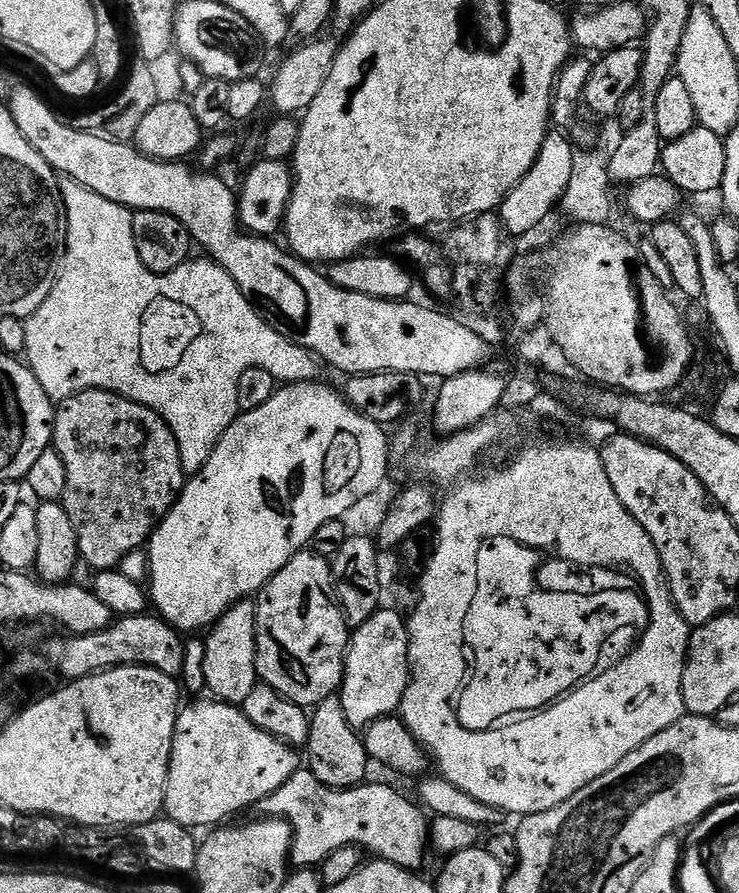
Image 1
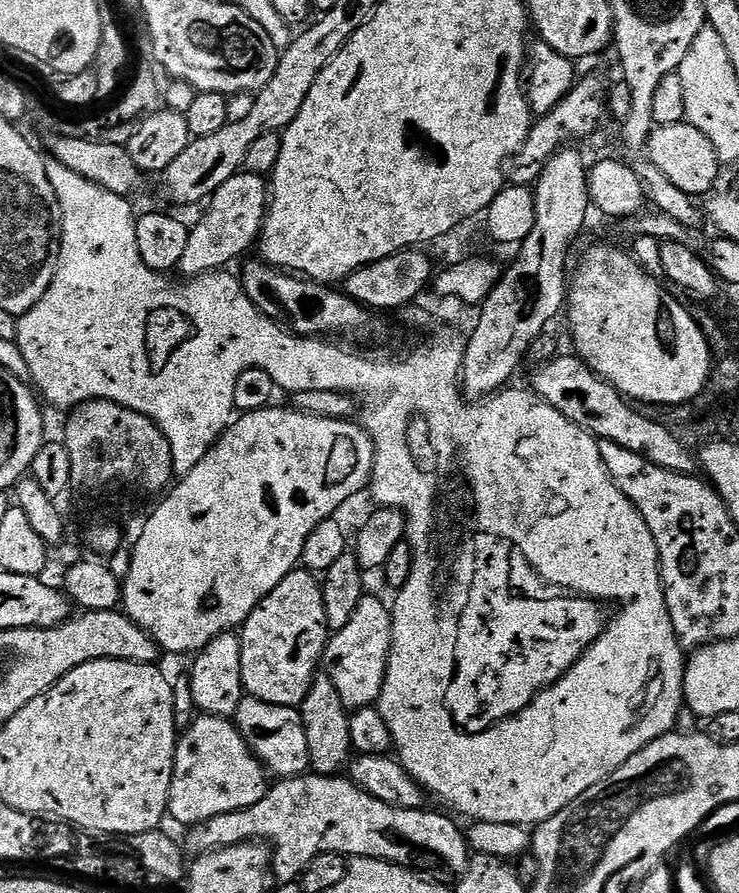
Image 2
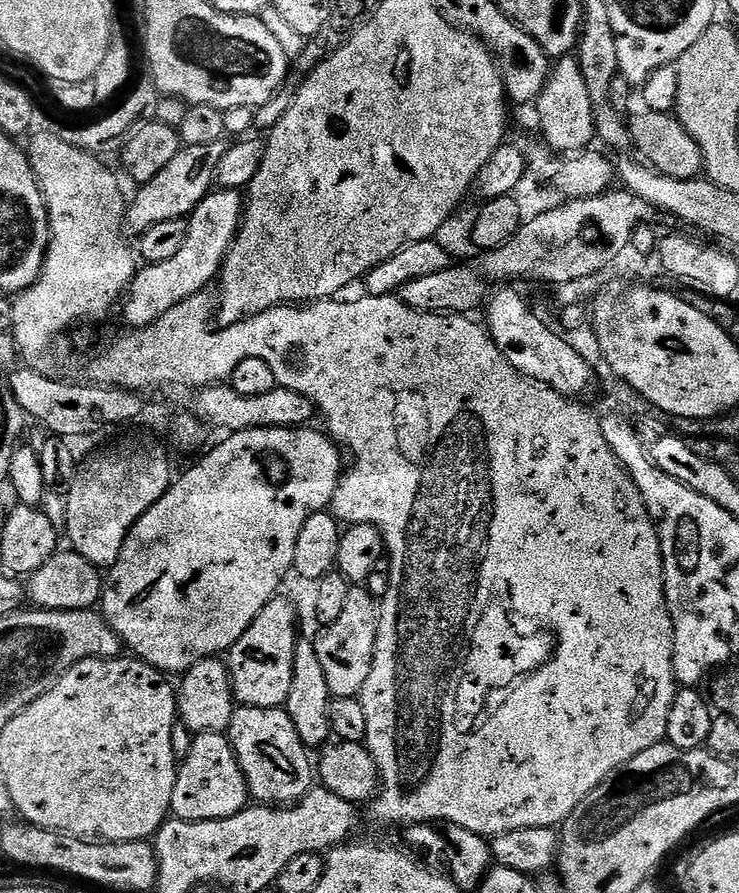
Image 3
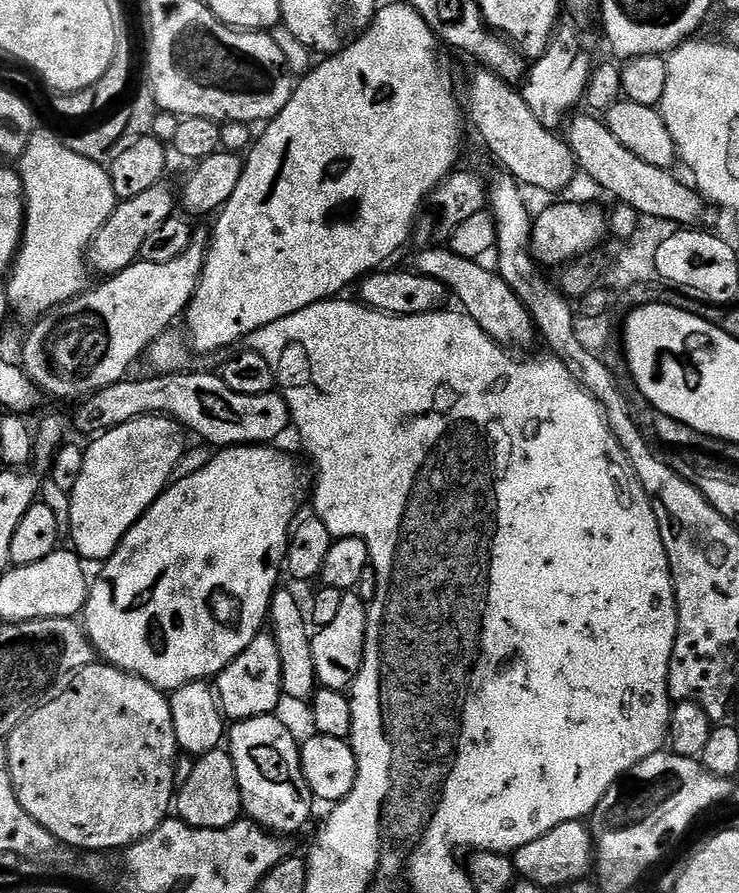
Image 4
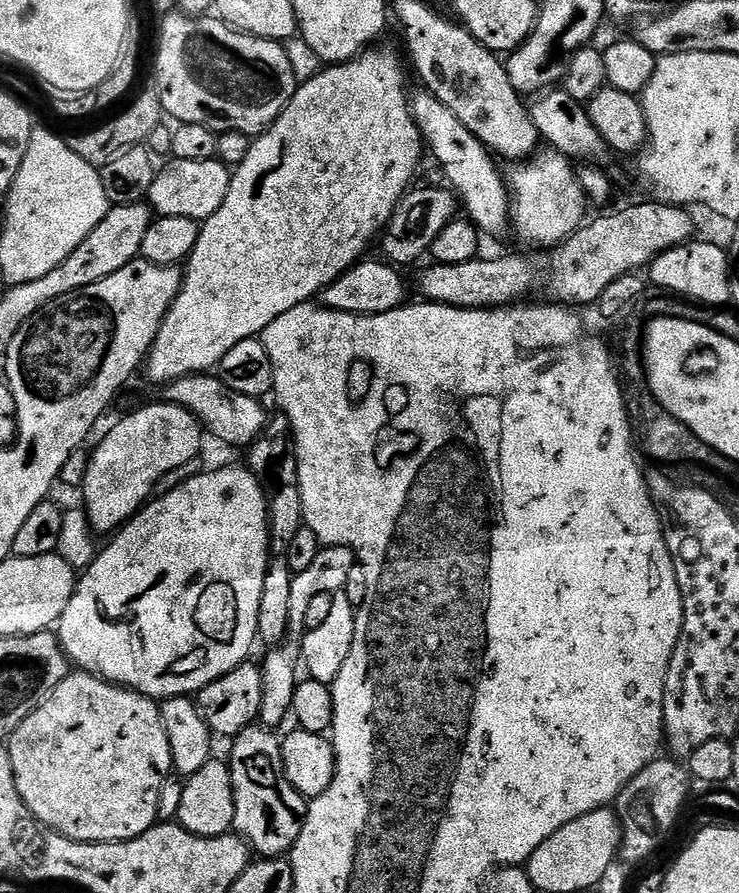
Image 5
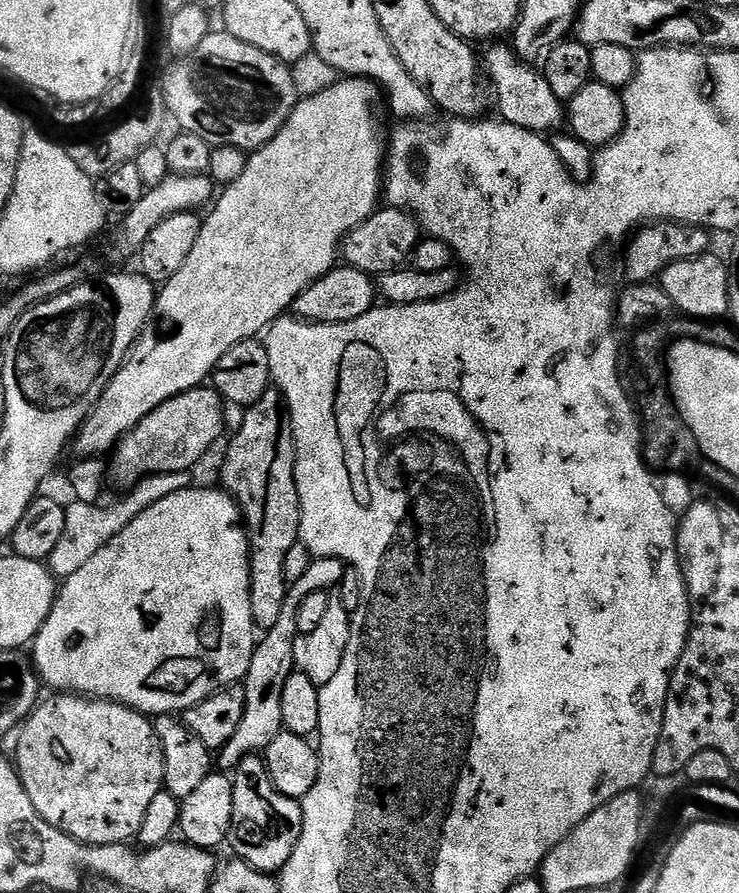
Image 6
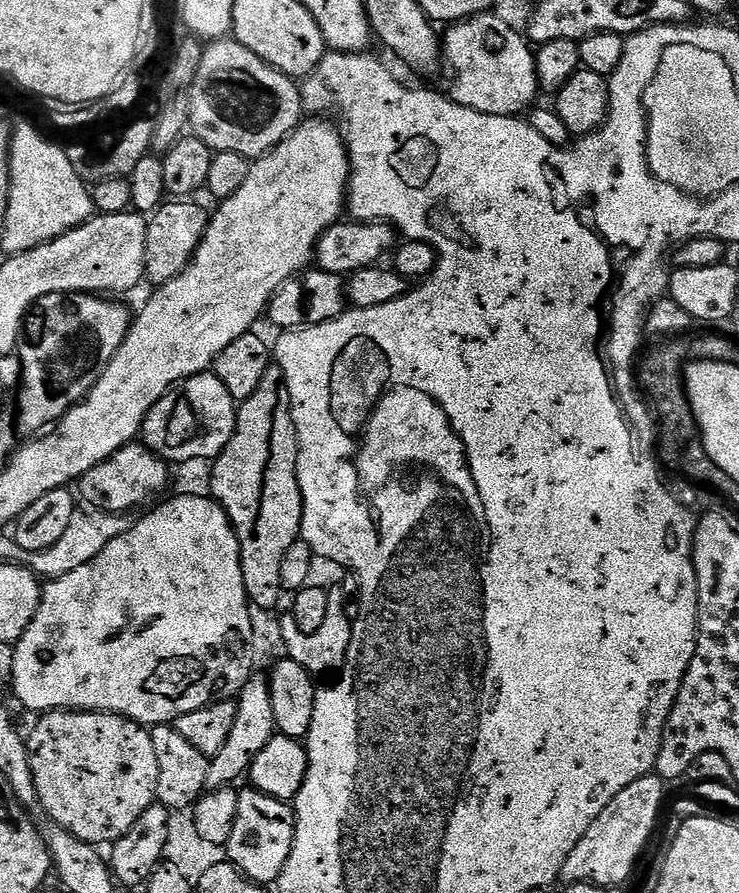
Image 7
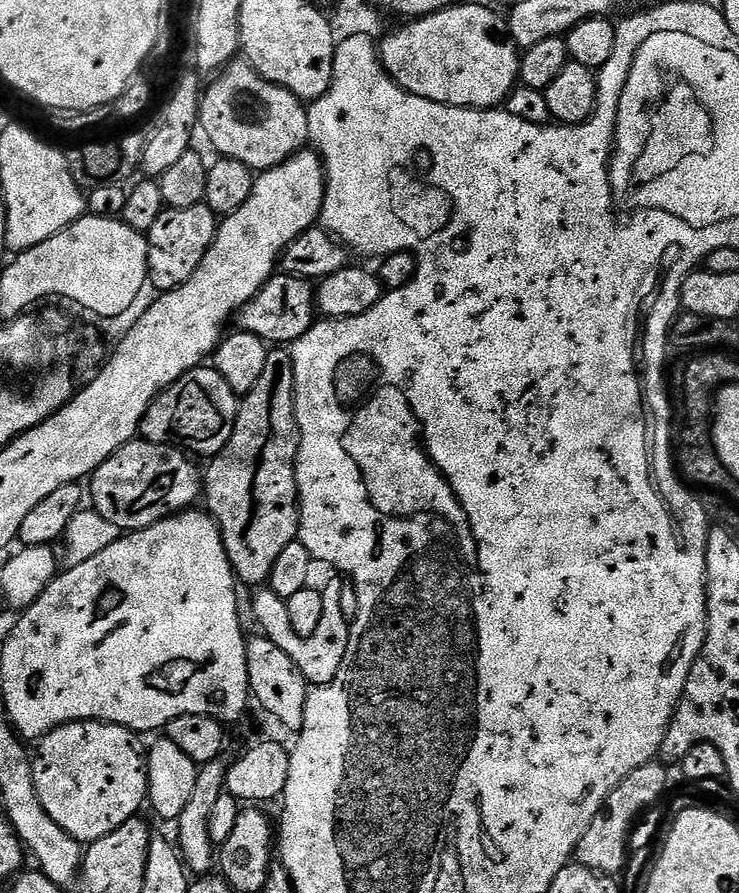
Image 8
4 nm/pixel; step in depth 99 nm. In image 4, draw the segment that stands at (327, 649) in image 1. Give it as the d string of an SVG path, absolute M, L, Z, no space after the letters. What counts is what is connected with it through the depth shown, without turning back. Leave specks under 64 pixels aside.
M261 631L259 636L220 671L215 677L216 698L229 721L245 720L255 716L271 716L282 701L282 658L278 658L278 646L271 631Z

